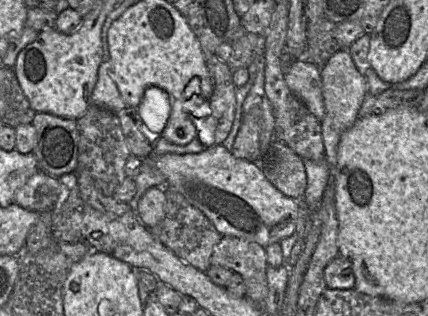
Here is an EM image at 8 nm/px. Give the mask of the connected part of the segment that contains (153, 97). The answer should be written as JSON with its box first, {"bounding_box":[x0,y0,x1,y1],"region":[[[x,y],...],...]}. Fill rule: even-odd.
{"bounding_box":[136,87,170,133],"region":[[[148,87],[136,108],[142,121],[156,133],[161,133],[170,114],[170,102],[167,93],[158,87]]]}

